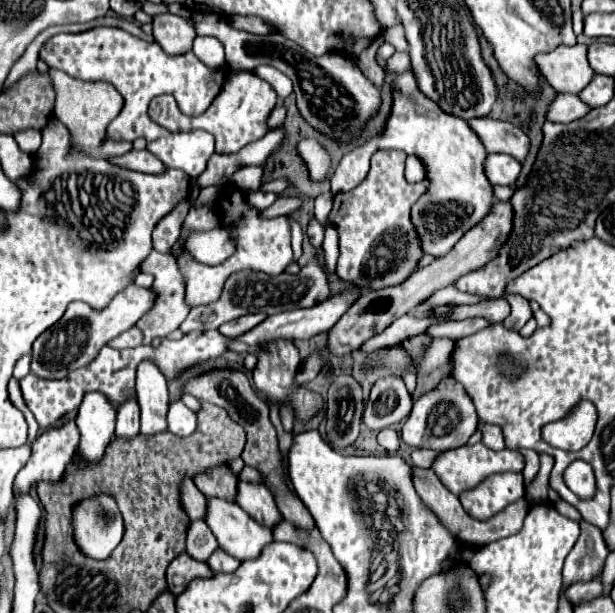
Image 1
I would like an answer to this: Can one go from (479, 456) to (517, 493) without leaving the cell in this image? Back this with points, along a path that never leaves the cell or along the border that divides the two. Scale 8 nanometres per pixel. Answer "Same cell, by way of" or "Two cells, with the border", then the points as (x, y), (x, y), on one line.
Two cells, with the border (459, 496), (464, 491), (470, 491), (474, 487), (479, 486), (490, 475), (504, 474), (505, 472), (522, 472)

